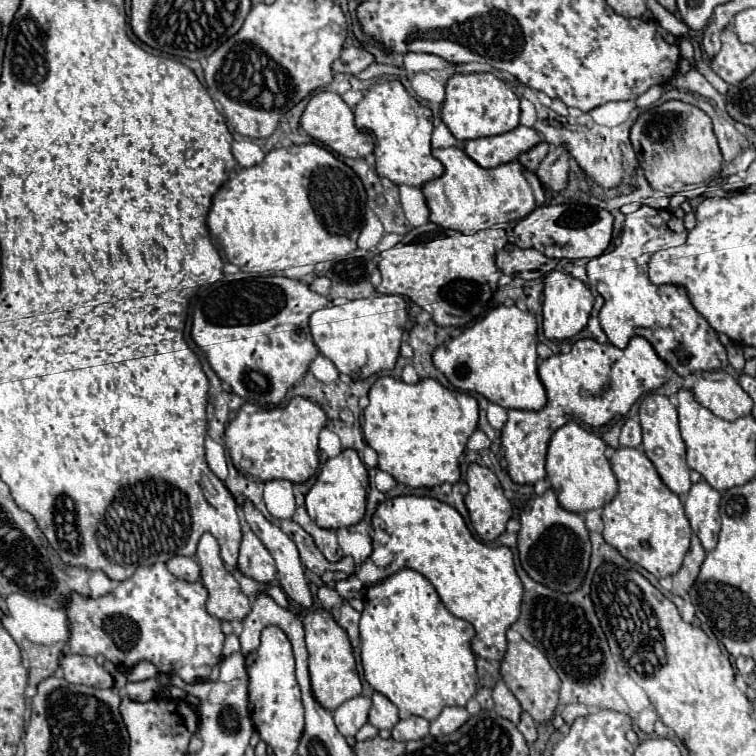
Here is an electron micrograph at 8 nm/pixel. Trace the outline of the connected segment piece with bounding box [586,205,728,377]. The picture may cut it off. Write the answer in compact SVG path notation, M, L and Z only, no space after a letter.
M642 205L638 211L626 215L620 245L590 259L586 265L588 287L596 289L604 297L600 325L608 335L608 341L622 349L634 335L640 335L648 339L656 353L682 377L690 371L714 371L728 367L726 349L708 321L692 307L686 289L680 285L668 285L668 289L658 287L648 279L650 257L660 249L684 243L686 235L688 231L682 219L672 211Z

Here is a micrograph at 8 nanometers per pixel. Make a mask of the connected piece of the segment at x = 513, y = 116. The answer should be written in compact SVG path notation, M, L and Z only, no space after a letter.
M456 73L446 83L446 99L442 103L440 119L458 141L502 135L518 127L520 99L492 73Z

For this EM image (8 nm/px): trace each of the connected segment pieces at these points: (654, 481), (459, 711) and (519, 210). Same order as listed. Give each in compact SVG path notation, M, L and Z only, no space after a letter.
M620 447L610 459L612 471L618 479L616 497L604 505L604 541L616 547L628 561L638 563L656 579L674 575L690 547L690 523L684 515L684 505L660 479L652 461L642 449Z
M444 707L440 717L430 723L430 735L434 735L434 737L450 735L458 727L462 727L462 723L466 723L466 719L468 719L468 711L464 707Z
M458 147L432 149L432 155L444 165L444 175L424 183L422 193L430 209L430 221L444 229L474 235L476 231L488 229L494 223L520 221L546 201L546 193L538 183L538 177L524 169L518 161L484 169Z

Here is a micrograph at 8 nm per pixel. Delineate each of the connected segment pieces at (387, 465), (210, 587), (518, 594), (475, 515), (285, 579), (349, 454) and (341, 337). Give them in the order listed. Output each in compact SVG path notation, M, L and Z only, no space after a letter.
M380 377L364 409L364 439L378 453L378 469L408 487L434 487L460 479L458 459L478 425L478 403L472 395L446 389L434 379L408 385L394 377Z
M210 533L202 535L196 549L196 559L200 565L202 583L208 591L206 611L224 621L234 621L234 619L242 621L252 609L250 599L240 591L240 585L234 579L234 575L226 571L214 535Z
M400 495L394 499L386 499L378 505L374 517L372 517L372 527L374 527L374 553L370 555L370 559L358 567L358 571L346 579L346 581L338 581L336 583L336 591L340 593L342 599L350 601L350 599L362 599L366 587L380 583L382 579L394 575L400 569L414 569L418 573L422 573L438 591L440 601L446 605L446 609L460 617L466 619L474 625L476 629L476 637L472 641L472 651L488 661L502 661L504 653L506 653L506 631L510 625L514 625L518 621L520 615L520 605L522 605L522 581L516 575L514 569L514 559L512 559L512 551L508 547L488 547L480 541L476 541L472 537L472 533L468 531L462 515L438 501L438 499L430 499L430 497L414 497L414 495Z
M478 463L468 467L468 493L464 497L470 521L480 539L492 541L504 533L506 523L512 515L512 505L504 497L496 475Z
M244 501L242 513L246 517L248 527L254 531L254 535L264 543L264 547L270 551L270 555L276 561L278 569L278 581L286 595L294 599L296 603L310 607L312 595L308 589L308 581L304 577L304 567L298 555L298 549L294 541L276 525L272 525L256 507L252 501Z
M354 449L342 451L338 457L328 459L320 475L314 483L314 487L306 495L306 511L316 525L322 529L340 529L340 527L352 527L362 521L364 517L364 505L366 505L366 491L368 491L368 471L364 463L358 459L358 453Z
M376 291L372 297L362 297L340 307L326 307L312 313L310 333L318 351L328 357L342 375L352 379L366 379L378 371L394 369L400 355L400 341L402 331L406 329L406 319L408 309L400 295Z

